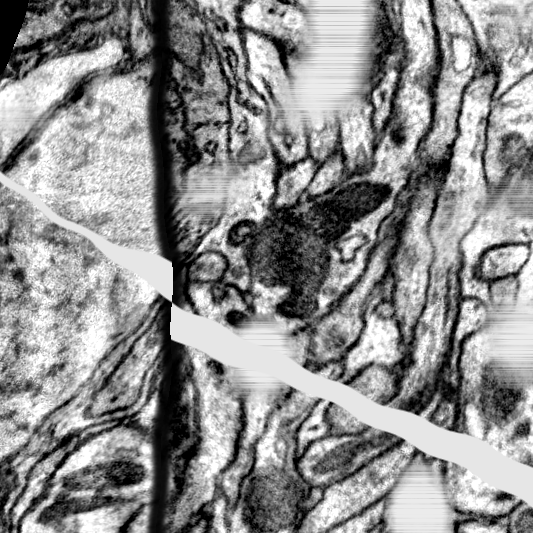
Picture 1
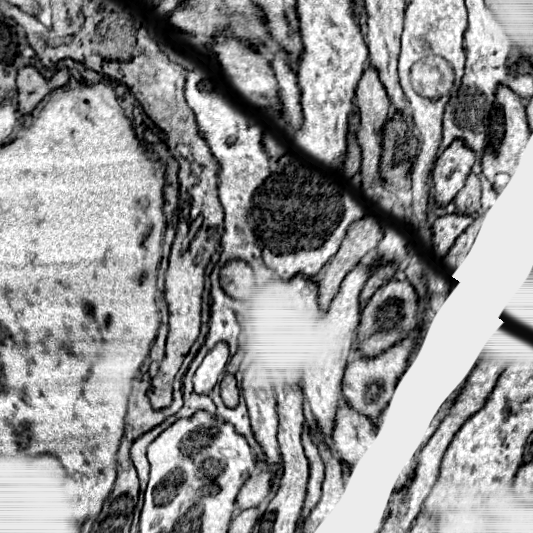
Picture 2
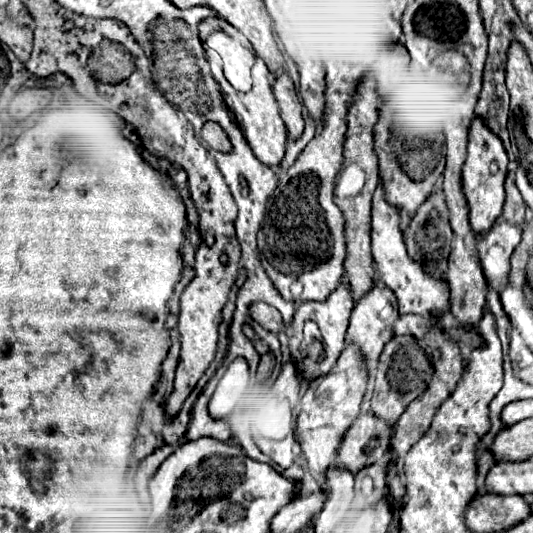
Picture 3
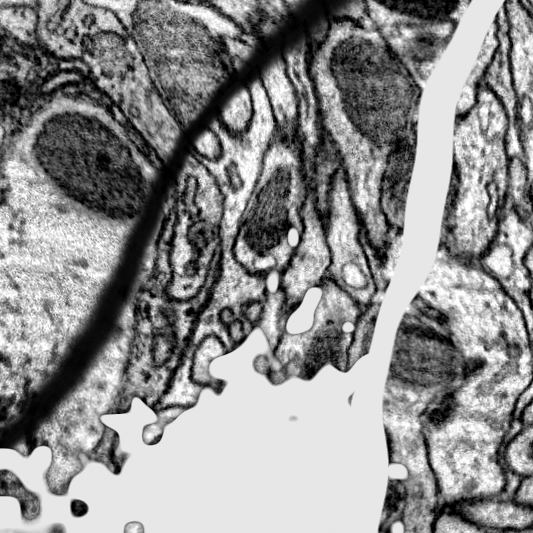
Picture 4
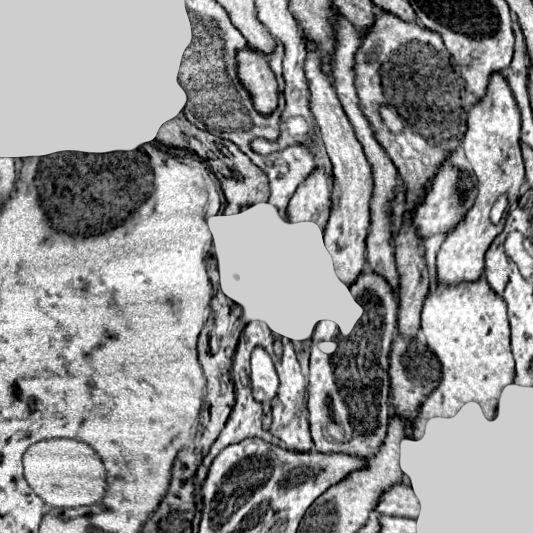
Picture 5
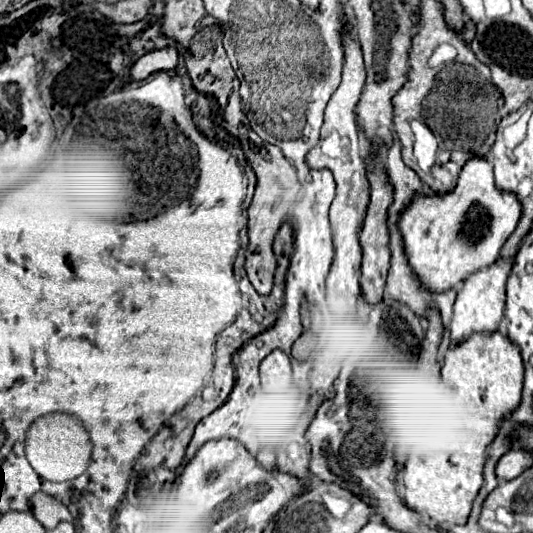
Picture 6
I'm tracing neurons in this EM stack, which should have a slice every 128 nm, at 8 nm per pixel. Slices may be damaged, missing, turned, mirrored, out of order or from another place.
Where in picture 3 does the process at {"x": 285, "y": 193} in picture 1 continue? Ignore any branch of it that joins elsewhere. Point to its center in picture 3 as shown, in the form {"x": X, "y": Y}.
{"x": 262, "y": 124}

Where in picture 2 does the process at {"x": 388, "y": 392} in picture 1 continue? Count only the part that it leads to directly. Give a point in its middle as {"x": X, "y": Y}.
{"x": 388, "y": 318}

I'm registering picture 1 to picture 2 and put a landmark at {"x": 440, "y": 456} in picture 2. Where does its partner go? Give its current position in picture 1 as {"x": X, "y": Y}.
{"x": 314, "y": 529}

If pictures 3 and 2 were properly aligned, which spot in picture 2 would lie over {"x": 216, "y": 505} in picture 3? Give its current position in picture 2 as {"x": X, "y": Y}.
{"x": 208, "y": 459}

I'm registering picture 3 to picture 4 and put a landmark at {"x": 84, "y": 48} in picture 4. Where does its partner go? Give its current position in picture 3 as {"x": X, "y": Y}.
{"x": 86, "y": 49}

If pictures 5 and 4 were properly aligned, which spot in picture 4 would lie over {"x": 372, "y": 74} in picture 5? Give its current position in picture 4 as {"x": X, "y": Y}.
{"x": 315, "y": 55}

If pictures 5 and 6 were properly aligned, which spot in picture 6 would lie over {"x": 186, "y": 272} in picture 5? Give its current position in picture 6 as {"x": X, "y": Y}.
{"x": 206, "y": 265}

